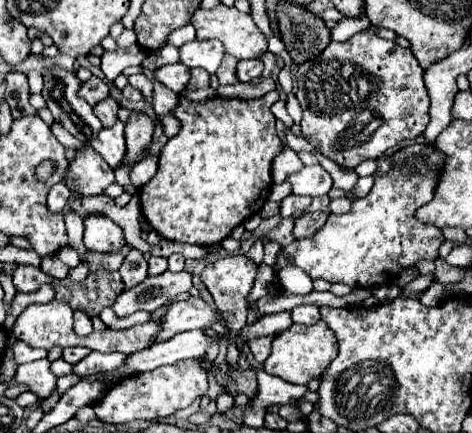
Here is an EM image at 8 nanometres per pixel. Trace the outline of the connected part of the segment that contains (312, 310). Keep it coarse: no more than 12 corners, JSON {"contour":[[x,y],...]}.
{"contour":[[299,305],[293,309],[293,321],[315,325],[319,309],[315,305]]}

